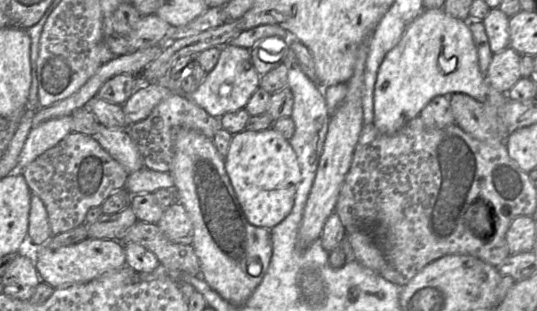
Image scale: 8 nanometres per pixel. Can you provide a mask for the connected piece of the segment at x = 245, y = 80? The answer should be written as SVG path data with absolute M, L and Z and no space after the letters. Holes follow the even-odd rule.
M226 44L220 49L220 56L216 66L206 74L203 82L198 85L193 93L185 94L181 90L178 80L169 74L157 78L153 82L167 88L171 94L185 96L211 116L221 118L226 113L245 109L251 96L259 88L260 77L252 64L249 49ZM244 62L247 62L245 67L243 66Z

